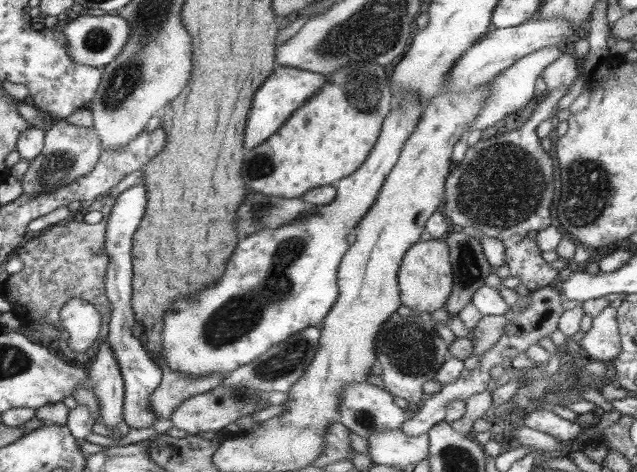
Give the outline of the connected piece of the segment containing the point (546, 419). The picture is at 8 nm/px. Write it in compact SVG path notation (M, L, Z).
M536 408L533 412L526 414L524 422L525 427L549 434L561 442L573 442L581 432L584 432L578 423L565 420L565 418L542 408Z

